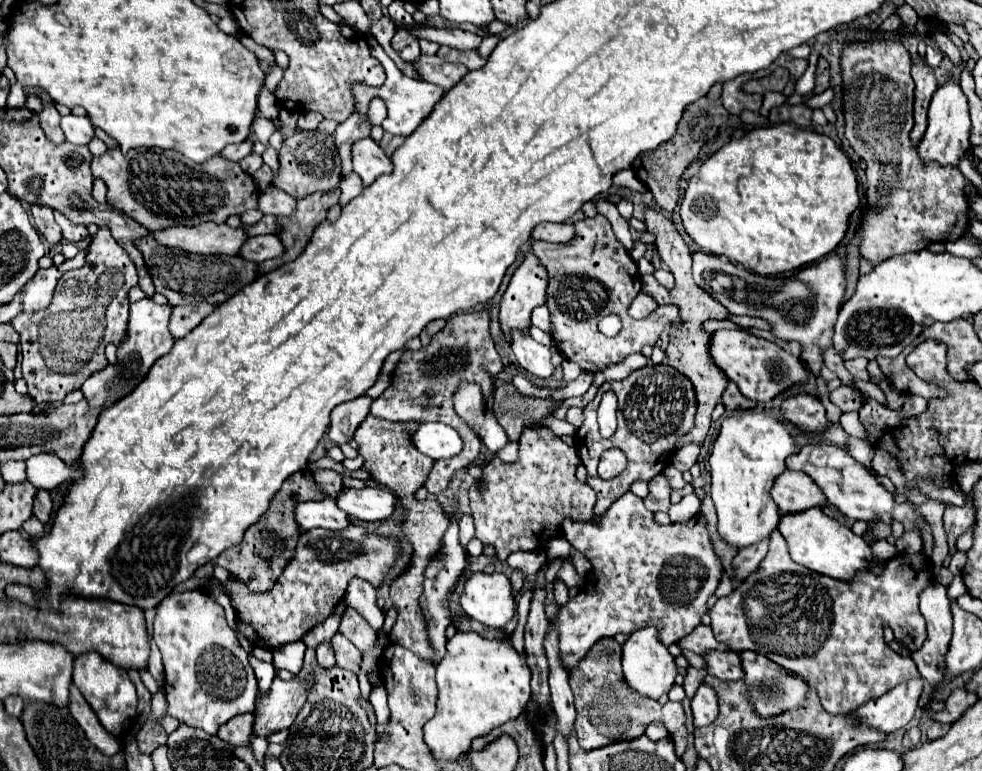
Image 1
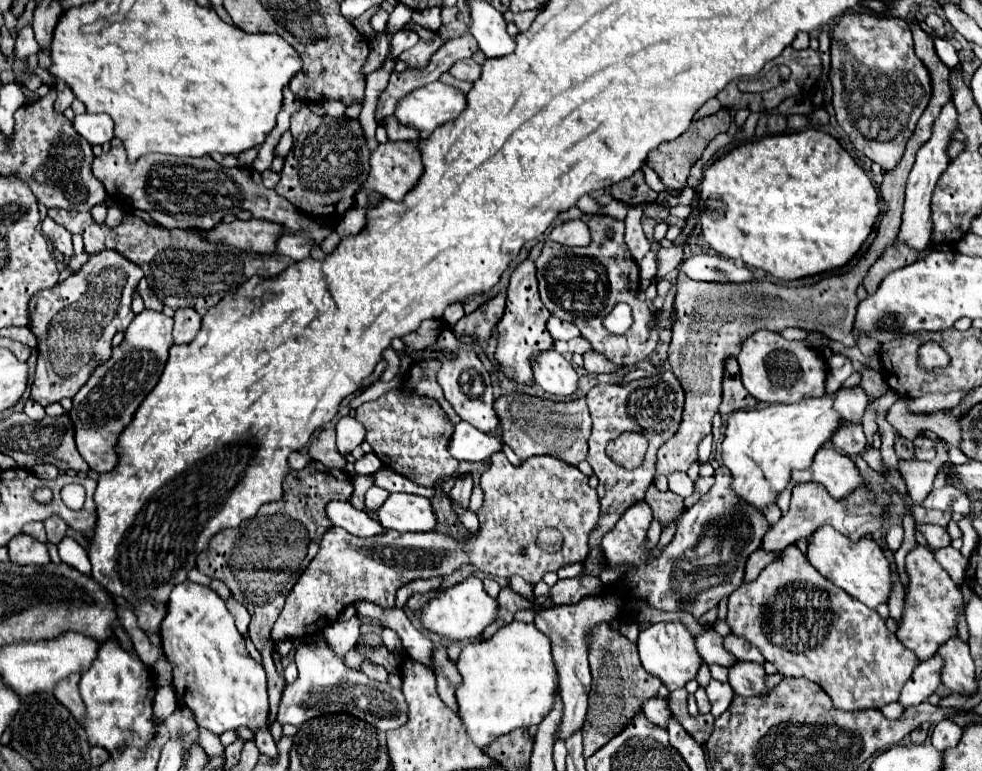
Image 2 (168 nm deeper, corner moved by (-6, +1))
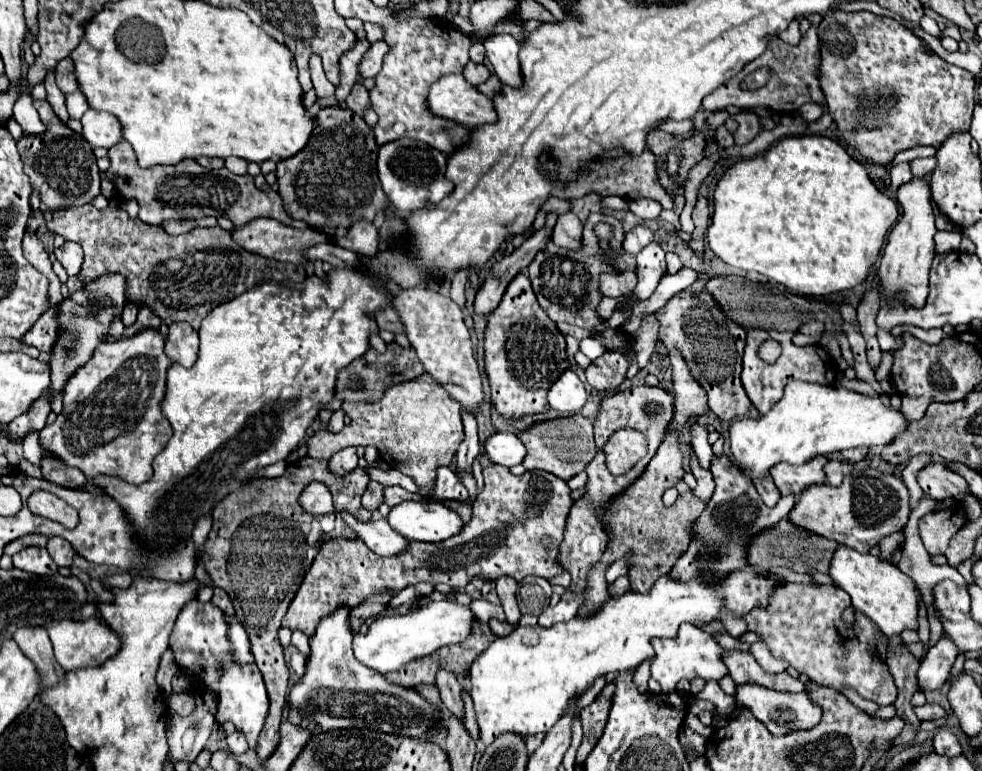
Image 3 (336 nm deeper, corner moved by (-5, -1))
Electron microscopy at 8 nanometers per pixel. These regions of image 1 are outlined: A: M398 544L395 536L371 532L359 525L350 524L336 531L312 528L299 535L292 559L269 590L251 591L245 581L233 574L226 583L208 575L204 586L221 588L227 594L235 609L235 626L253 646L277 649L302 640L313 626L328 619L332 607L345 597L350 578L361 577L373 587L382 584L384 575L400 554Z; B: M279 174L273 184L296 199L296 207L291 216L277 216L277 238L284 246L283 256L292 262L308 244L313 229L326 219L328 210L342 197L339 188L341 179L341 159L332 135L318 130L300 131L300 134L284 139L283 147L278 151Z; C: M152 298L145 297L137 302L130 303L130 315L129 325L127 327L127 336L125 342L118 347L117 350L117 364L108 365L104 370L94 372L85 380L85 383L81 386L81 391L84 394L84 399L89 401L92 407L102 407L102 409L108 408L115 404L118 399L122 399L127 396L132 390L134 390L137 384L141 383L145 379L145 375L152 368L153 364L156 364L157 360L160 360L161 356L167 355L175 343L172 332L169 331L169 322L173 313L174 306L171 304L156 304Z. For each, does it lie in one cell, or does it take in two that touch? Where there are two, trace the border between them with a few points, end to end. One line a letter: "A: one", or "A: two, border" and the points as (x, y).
A: one
B: two, border (338, 188), (327, 191), (317, 190), (296, 199)
C: one

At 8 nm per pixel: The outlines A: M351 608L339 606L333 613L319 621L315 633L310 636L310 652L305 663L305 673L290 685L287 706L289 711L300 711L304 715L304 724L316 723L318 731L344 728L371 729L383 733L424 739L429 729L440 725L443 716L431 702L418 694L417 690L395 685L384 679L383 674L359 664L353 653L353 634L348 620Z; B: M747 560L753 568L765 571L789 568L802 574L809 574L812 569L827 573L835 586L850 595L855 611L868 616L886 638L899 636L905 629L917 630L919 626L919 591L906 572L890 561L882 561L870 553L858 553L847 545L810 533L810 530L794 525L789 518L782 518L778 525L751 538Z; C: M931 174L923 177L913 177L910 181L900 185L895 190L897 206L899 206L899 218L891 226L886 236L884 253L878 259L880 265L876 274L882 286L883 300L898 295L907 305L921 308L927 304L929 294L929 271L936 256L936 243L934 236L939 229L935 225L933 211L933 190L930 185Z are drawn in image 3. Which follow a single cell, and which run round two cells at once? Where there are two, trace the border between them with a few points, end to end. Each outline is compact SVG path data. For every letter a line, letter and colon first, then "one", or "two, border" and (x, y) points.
A: one
B: two, border (839, 544), (832, 553), (827, 573)
C: one

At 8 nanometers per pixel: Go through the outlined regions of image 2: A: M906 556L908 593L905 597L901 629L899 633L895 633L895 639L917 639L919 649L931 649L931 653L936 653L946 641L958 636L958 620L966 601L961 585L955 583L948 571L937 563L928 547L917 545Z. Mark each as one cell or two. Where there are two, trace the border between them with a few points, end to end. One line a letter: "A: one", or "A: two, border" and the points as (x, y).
A: one

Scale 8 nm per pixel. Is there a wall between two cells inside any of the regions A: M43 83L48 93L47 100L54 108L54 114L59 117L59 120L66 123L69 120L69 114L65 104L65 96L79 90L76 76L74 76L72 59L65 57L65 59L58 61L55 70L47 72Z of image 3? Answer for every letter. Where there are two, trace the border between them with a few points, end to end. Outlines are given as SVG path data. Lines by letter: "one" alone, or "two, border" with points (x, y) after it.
A: two, border (55, 70), (55, 85), (64, 96)

